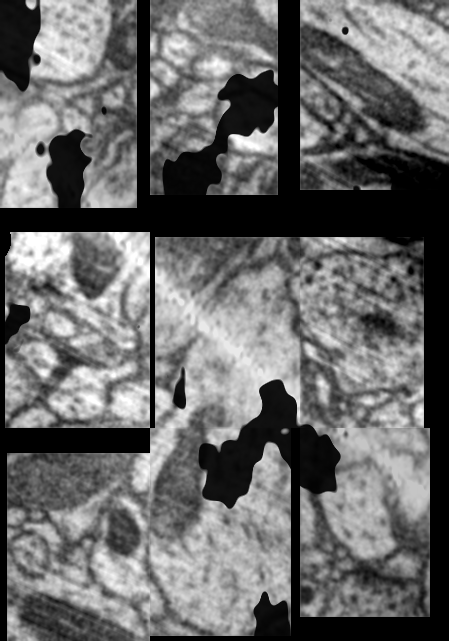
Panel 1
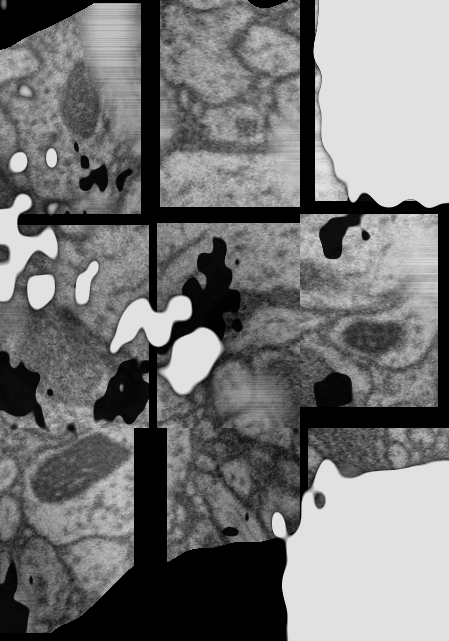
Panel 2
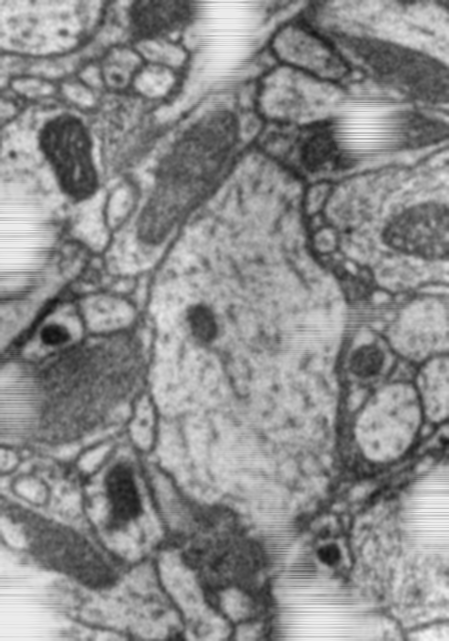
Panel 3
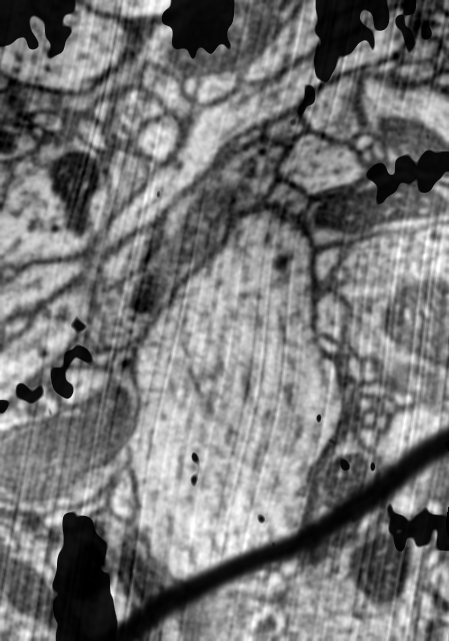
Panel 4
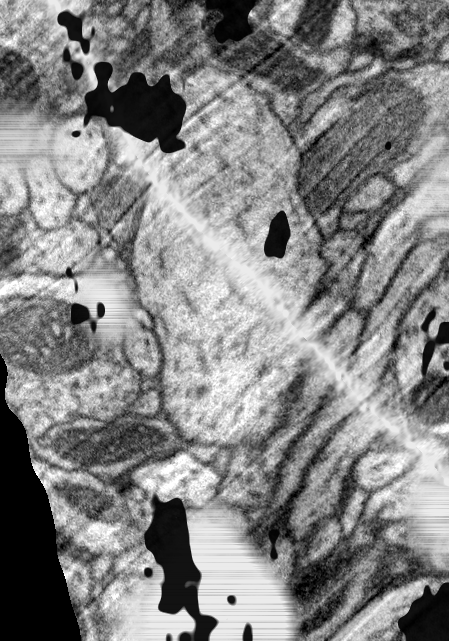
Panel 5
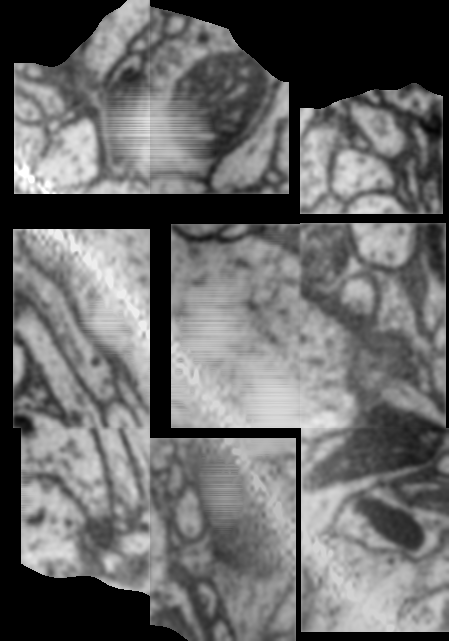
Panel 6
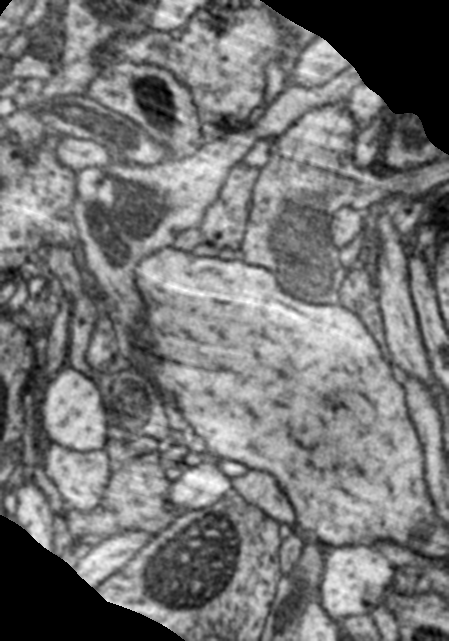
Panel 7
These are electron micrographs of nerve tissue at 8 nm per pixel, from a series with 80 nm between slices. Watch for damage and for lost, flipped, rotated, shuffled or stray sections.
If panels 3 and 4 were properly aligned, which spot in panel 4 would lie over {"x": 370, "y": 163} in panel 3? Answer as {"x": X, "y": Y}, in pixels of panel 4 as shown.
{"x": 369, "y": 234}

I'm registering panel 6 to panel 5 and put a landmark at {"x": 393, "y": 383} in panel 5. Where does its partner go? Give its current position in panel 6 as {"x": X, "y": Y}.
{"x": 49, "y": 407}

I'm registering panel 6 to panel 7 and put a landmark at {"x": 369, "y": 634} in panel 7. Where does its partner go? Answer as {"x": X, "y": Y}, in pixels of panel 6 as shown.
{"x": 48, "y": 105}

